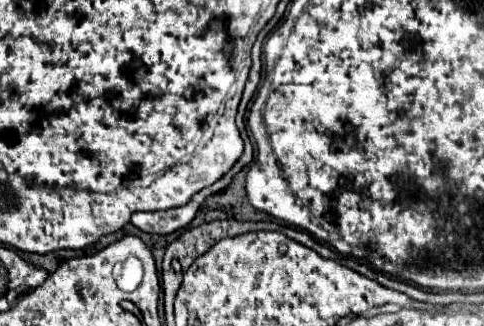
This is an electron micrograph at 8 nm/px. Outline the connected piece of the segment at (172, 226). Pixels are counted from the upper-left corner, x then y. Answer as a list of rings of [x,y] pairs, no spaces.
[[[205,191],[197,193],[187,205],[181,205],[181,207],[175,207],[175,209],[165,209],[165,211],[151,211],[151,213],[135,213],[131,217],[131,223],[145,231],[145,233],[159,233],[159,235],[169,235],[177,229],[183,229],[187,227],[197,209],[201,207],[201,203],[205,201]]]

